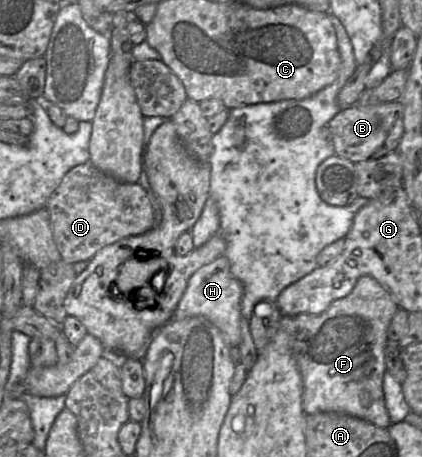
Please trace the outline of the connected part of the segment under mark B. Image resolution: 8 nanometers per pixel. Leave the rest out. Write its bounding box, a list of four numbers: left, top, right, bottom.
[327,101,404,163]

